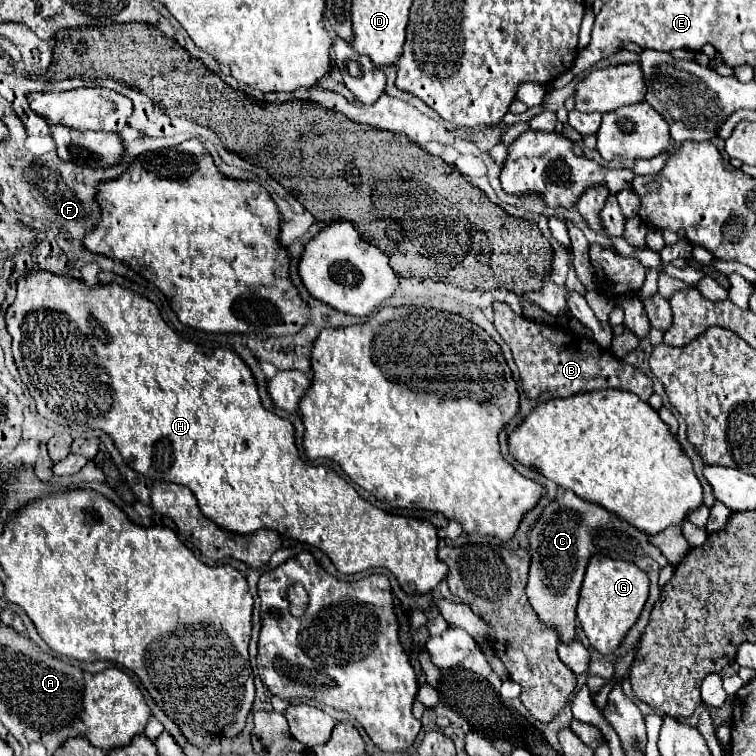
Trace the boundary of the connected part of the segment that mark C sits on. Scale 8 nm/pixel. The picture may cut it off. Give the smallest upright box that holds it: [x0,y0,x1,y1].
[527,491,667,641]

